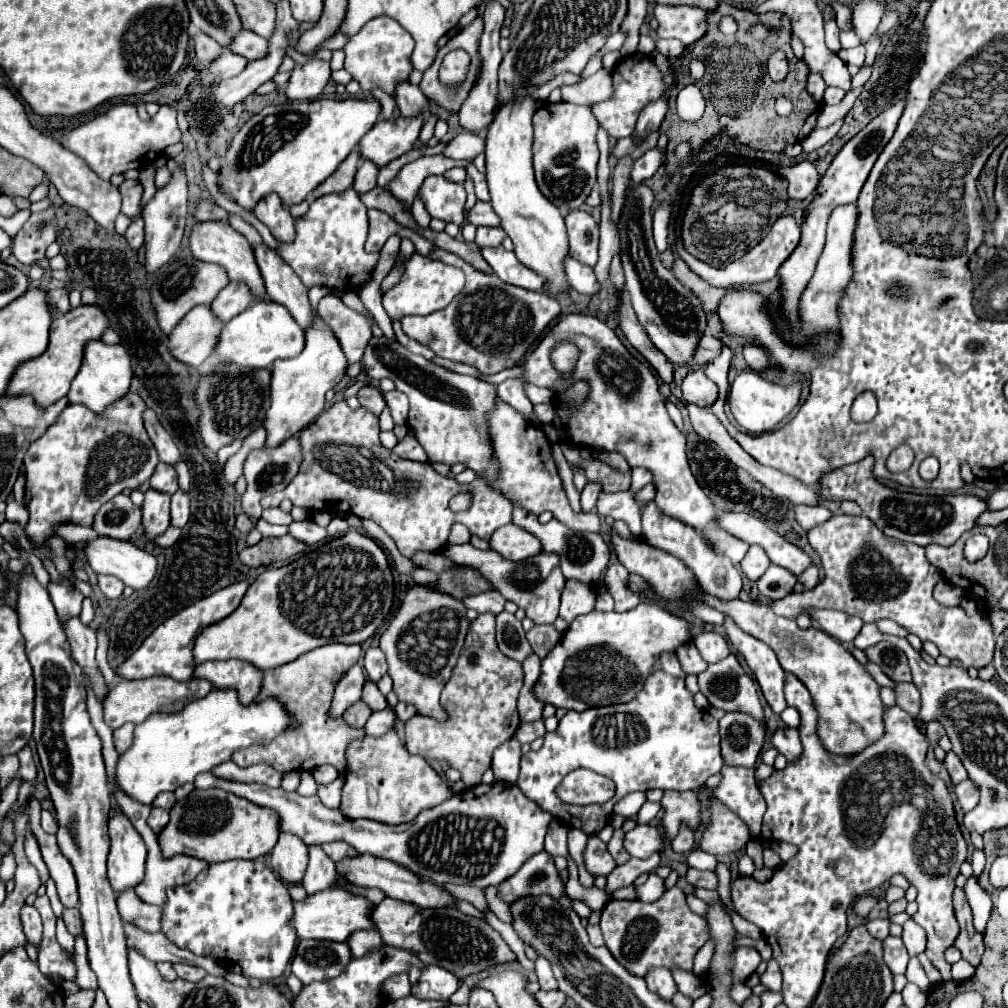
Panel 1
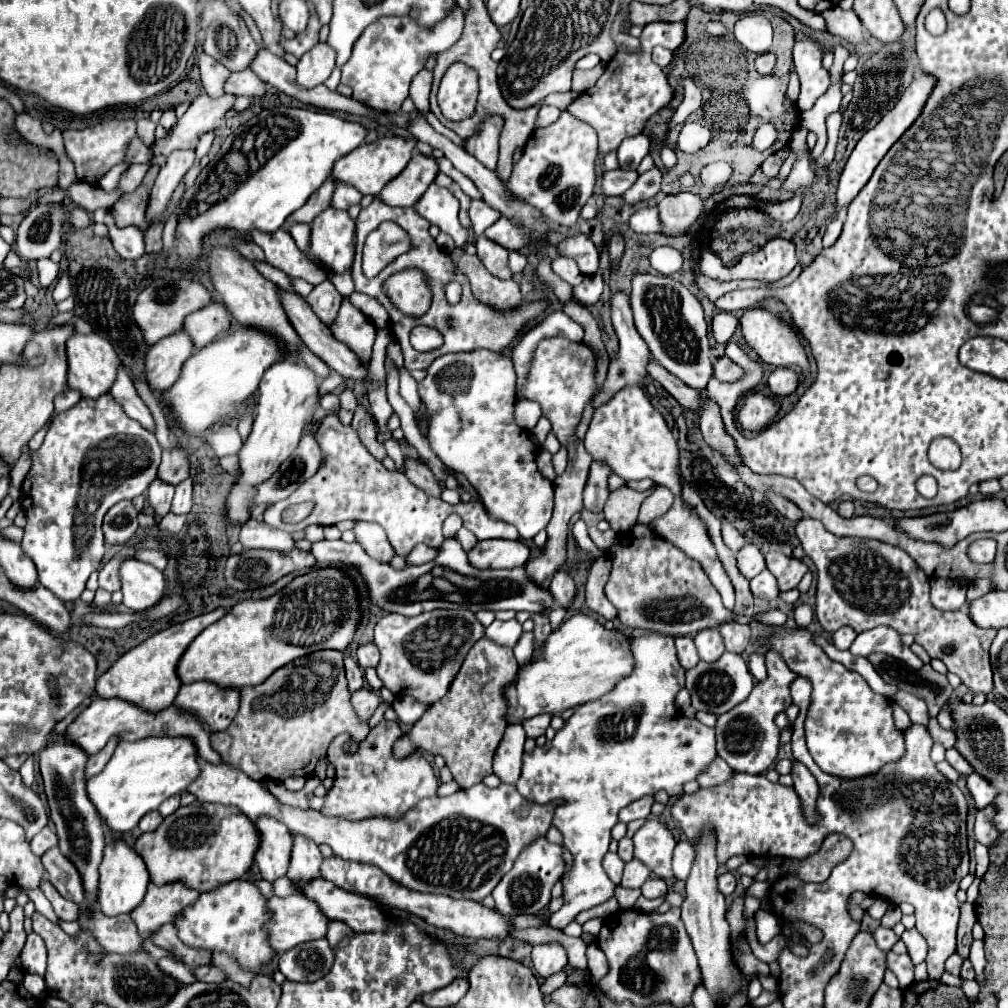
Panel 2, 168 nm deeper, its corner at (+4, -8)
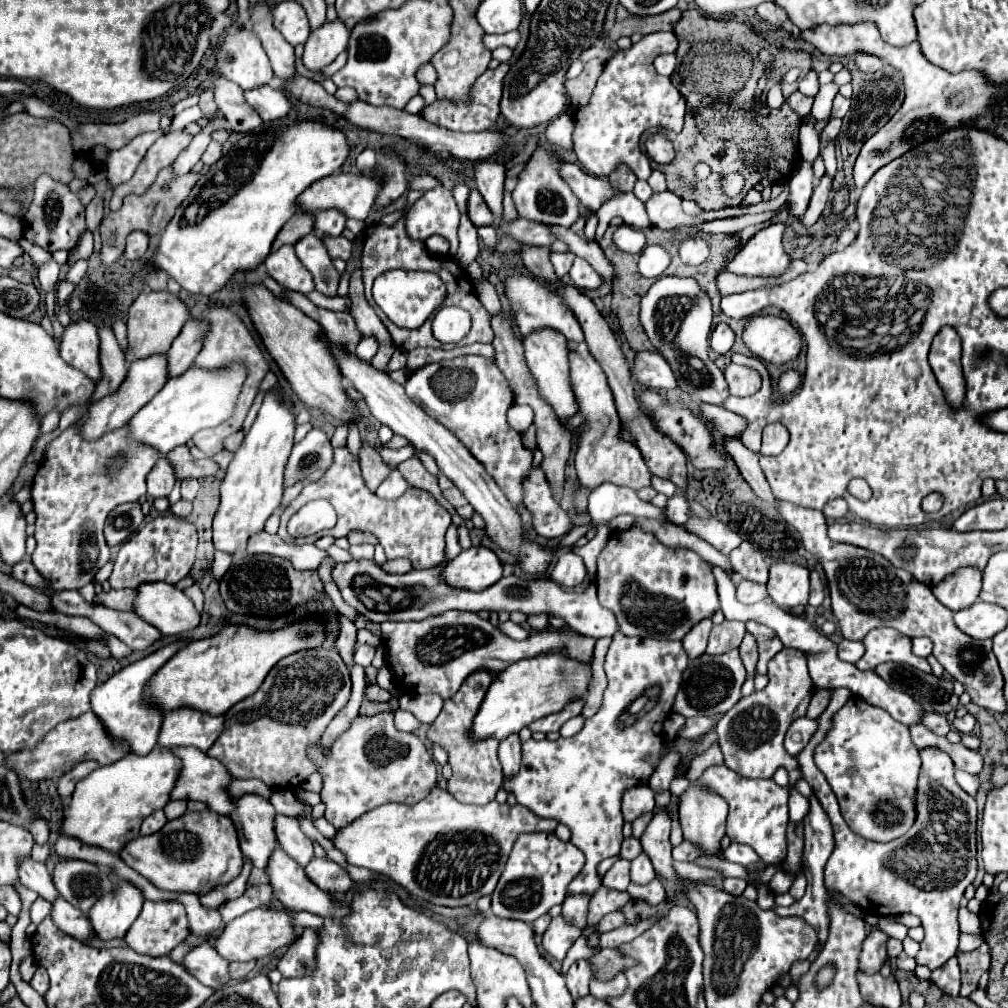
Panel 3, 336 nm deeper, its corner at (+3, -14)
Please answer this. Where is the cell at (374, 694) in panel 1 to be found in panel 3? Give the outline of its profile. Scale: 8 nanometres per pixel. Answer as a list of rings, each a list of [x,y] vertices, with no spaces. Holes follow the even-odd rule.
[[[397,709],[395,711],[395,727],[399,729],[399,731],[409,731],[409,733],[413,733],[413,731],[417,731],[419,727],[421,727],[421,723],[415,719],[415,715],[411,715],[409,711],[401,711],[401,709]]]

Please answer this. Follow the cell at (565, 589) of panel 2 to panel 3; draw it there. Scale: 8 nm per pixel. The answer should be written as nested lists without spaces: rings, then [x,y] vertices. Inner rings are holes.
[[[567,551],[563,553],[557,563],[555,563],[555,569],[551,573],[551,579],[555,583],[559,583],[561,587],[565,589],[573,589],[577,587],[583,579],[585,579],[585,565],[583,565],[583,559],[579,555],[575,555],[573,551]]]

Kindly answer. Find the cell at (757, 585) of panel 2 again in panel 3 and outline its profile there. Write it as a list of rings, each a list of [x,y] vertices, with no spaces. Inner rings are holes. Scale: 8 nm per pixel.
[[[741,581],[737,585],[737,599],[741,603],[757,603],[757,601],[765,601],[767,599],[767,591],[765,585],[759,583],[751,583],[751,581]]]

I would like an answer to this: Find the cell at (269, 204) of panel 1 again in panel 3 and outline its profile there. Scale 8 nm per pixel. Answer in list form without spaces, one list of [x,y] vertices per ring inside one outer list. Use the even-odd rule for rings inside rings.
[[[291,245],[281,247],[275,253],[269,253],[269,257],[265,259],[265,267],[269,277],[273,277],[283,289],[297,291],[303,295],[315,289],[311,273],[303,267],[303,263],[299,263],[295,249]]]

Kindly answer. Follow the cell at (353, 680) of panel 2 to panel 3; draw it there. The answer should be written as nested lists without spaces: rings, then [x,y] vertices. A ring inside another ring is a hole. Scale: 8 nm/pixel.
[[[337,613],[339,619],[339,635],[335,641],[335,647],[339,651],[339,655],[343,657],[343,661],[347,665],[353,663],[353,653],[355,653],[355,645],[357,645],[357,629],[353,625],[351,619],[347,619],[345,615]]]

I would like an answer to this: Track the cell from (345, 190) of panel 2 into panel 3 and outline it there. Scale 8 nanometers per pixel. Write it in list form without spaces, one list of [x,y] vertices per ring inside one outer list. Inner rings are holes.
[[[321,211],[315,215],[315,223],[313,223],[313,233],[319,239],[325,237],[337,237],[343,233],[345,229],[345,221],[343,215],[339,215],[339,211]]]

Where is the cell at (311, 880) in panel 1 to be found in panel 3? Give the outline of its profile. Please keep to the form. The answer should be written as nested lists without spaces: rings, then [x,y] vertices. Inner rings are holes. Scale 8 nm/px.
[[[275,813],[273,825],[279,847],[283,847],[283,851],[291,855],[291,859],[295,859],[301,867],[305,867],[313,859],[313,841],[301,831],[299,819]]]

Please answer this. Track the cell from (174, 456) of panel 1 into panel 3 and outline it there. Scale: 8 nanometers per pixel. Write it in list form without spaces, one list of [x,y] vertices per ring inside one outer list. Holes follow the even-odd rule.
[[[99,327],[99,363],[101,363],[101,379],[91,399],[101,399],[105,393],[109,395],[127,375],[127,363],[123,359],[123,351],[113,335],[111,327]]]

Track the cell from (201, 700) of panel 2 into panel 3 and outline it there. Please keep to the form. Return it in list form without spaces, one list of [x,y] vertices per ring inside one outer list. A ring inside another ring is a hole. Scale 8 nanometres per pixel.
[[[175,709],[163,715],[157,743],[161,747],[193,745],[207,751],[223,729],[223,715],[211,717],[195,709]]]

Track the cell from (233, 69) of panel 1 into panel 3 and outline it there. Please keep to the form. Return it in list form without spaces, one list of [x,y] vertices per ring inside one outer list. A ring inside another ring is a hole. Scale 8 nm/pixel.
[[[271,85],[259,87],[255,91],[245,91],[245,99],[263,117],[265,123],[275,121],[275,119],[283,119],[291,111],[291,101],[285,95],[285,91],[275,89]]]

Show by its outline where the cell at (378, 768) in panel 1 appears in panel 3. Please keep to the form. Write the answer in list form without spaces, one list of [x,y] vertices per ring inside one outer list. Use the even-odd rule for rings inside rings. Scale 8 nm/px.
[[[377,713],[373,717],[357,715],[353,719],[351,727],[333,741],[331,751],[327,755],[323,755],[321,743],[311,743],[307,747],[307,757],[317,765],[317,771],[323,777],[321,799],[327,807],[325,819],[335,829],[343,829],[343,827],[347,827],[347,823],[351,825],[367,811],[371,811],[379,805],[385,805],[385,803],[407,803],[407,805],[417,803],[419,799],[423,799],[423,795],[427,795],[429,787],[433,787],[437,781],[437,765],[435,765],[431,753],[427,751],[427,747],[423,745],[423,741],[417,735],[395,729],[393,713]]]

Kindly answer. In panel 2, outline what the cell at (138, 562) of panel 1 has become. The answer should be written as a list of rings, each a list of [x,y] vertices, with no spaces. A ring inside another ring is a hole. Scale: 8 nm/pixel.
[[[122,561],[118,567],[122,581],[124,605],[134,611],[152,607],[164,593],[164,575],[156,567],[142,561]]]

